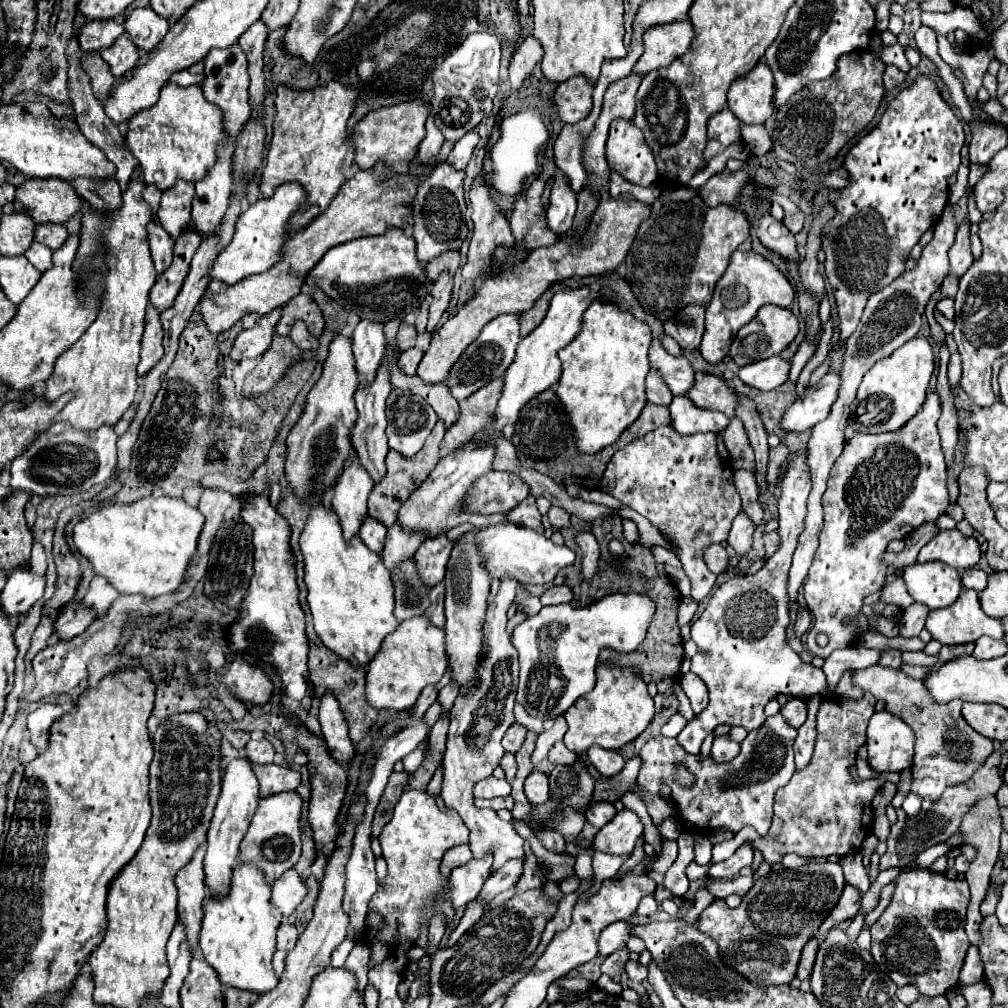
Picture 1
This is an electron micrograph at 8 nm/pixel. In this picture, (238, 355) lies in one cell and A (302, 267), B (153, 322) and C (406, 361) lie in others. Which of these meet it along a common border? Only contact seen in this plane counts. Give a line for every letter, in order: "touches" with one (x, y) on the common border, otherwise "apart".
A: touches (271, 310)
B: apart
C: apart

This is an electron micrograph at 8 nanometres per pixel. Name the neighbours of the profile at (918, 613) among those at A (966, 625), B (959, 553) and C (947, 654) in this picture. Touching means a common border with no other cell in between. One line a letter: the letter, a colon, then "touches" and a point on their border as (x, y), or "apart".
A: touches (925, 619)
B: apart
C: apart

